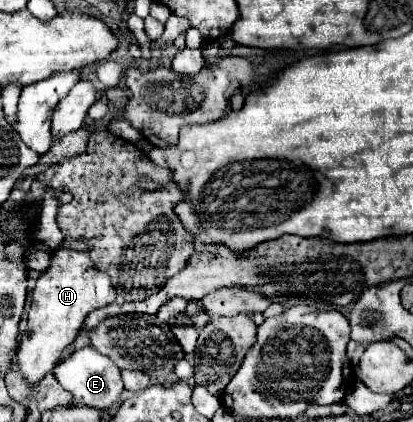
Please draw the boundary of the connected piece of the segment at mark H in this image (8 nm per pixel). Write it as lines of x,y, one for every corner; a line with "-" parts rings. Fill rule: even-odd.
64,247
56,249
52,253
50,267
38,277
32,291
28,329
16,353
16,365
28,383
36,383
40,377
52,371
72,343
72,337
76,337
86,315
94,309
114,303
114,299
116,289
110,285
110,277
92,265
92,259
86,251
72,251

